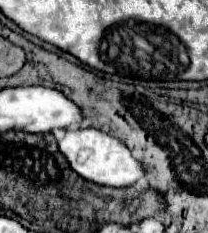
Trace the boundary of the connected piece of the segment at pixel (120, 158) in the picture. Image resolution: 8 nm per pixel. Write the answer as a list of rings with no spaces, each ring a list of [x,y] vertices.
[[[98,128],[68,130],[58,140],[58,148],[62,148],[62,154],[70,162],[72,170],[78,172],[82,178],[94,182],[94,184],[122,188],[122,186],[132,186],[146,176],[142,162],[132,156],[132,152],[124,146],[124,142],[120,142],[118,138],[114,138],[108,132],[102,132]]]

